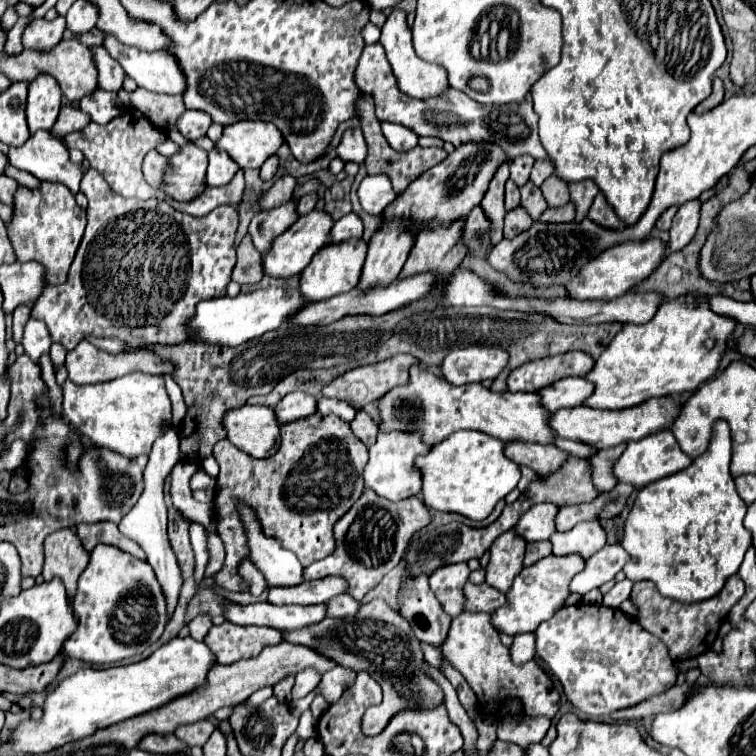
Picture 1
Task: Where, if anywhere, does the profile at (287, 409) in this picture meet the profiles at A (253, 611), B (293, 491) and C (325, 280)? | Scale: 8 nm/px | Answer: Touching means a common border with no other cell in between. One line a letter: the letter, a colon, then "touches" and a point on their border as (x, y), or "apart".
A: apart
B: touches (298, 418)
C: apart

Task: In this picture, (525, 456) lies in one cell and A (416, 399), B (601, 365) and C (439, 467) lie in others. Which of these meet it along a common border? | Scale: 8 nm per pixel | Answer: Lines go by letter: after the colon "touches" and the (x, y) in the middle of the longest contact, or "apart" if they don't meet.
A: touches (530, 441)
B: apart
C: touches (509, 457)

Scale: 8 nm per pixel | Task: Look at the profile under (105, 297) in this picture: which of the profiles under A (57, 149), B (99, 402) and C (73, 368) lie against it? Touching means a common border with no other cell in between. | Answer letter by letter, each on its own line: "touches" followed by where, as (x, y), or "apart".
A: touches (80, 182)
B: apart
C: touches (76, 344)

